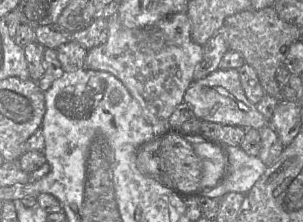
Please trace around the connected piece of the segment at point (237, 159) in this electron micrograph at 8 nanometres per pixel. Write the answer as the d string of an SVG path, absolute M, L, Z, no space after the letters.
M240 146L224 148L227 170L223 179L213 188L196 192L194 197L221 199L231 192L246 195L266 171L267 166L258 156L248 155Z

